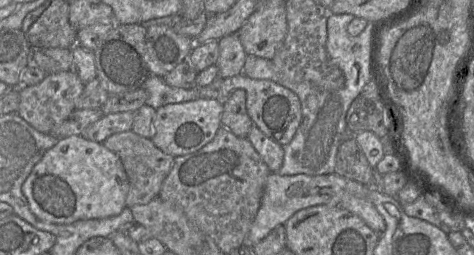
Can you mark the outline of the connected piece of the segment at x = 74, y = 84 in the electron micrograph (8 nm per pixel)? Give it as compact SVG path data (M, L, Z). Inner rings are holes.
M74 71L49 73L40 83L19 88L20 102L17 114L36 130L53 134L55 129L76 110L77 100L84 87L84 82Z

